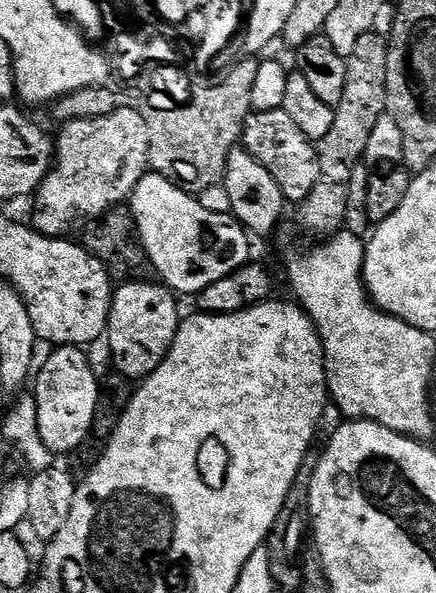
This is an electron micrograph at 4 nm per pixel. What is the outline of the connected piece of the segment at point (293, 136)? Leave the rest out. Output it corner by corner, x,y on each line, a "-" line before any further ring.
284,108
253,112
248,116
244,123
242,146
250,154
254,154
254,158
258,158
258,162
262,162
262,166
266,166
270,174
274,174
274,182
278,182
289,205
303,204
310,190
314,190
314,186
322,182
317,145
308,140
302,130
298,130
298,125
290,119
290,114
286,114

